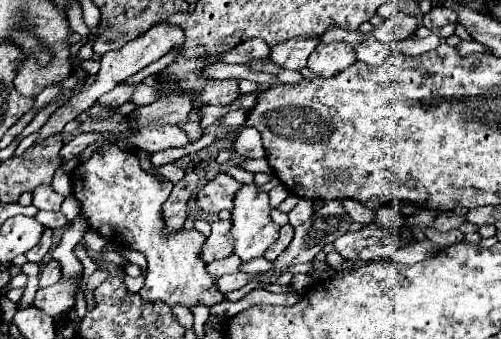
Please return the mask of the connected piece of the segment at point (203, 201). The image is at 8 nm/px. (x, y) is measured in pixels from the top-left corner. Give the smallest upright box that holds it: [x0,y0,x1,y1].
[196,172,242,214]

